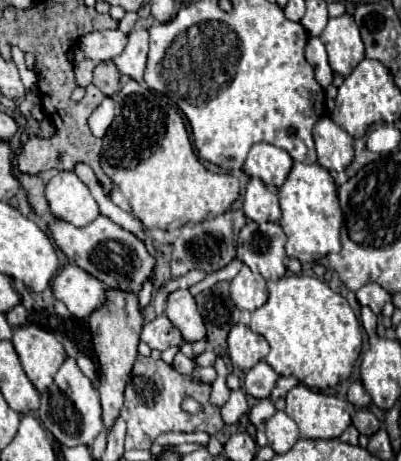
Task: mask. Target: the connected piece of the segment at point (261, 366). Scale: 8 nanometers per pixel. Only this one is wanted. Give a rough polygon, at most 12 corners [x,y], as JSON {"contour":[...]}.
{"contour":[[265,361],[245,375],[245,391],[269,399],[279,375]]}

